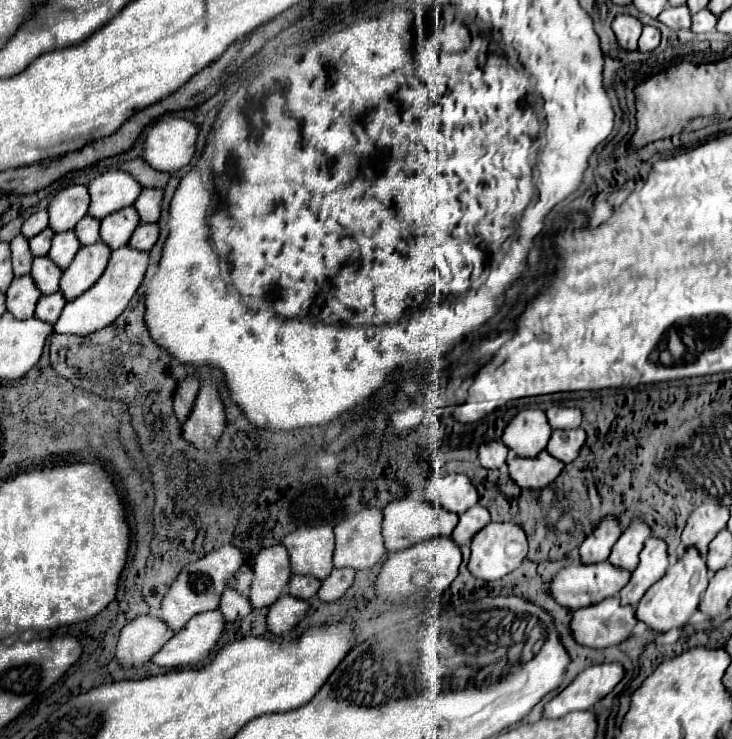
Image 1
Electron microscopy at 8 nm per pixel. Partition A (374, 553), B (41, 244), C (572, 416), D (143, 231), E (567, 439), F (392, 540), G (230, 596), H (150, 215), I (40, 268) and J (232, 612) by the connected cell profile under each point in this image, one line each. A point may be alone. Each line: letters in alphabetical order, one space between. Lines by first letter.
A
B
C
D
E
F
G J
H
I

